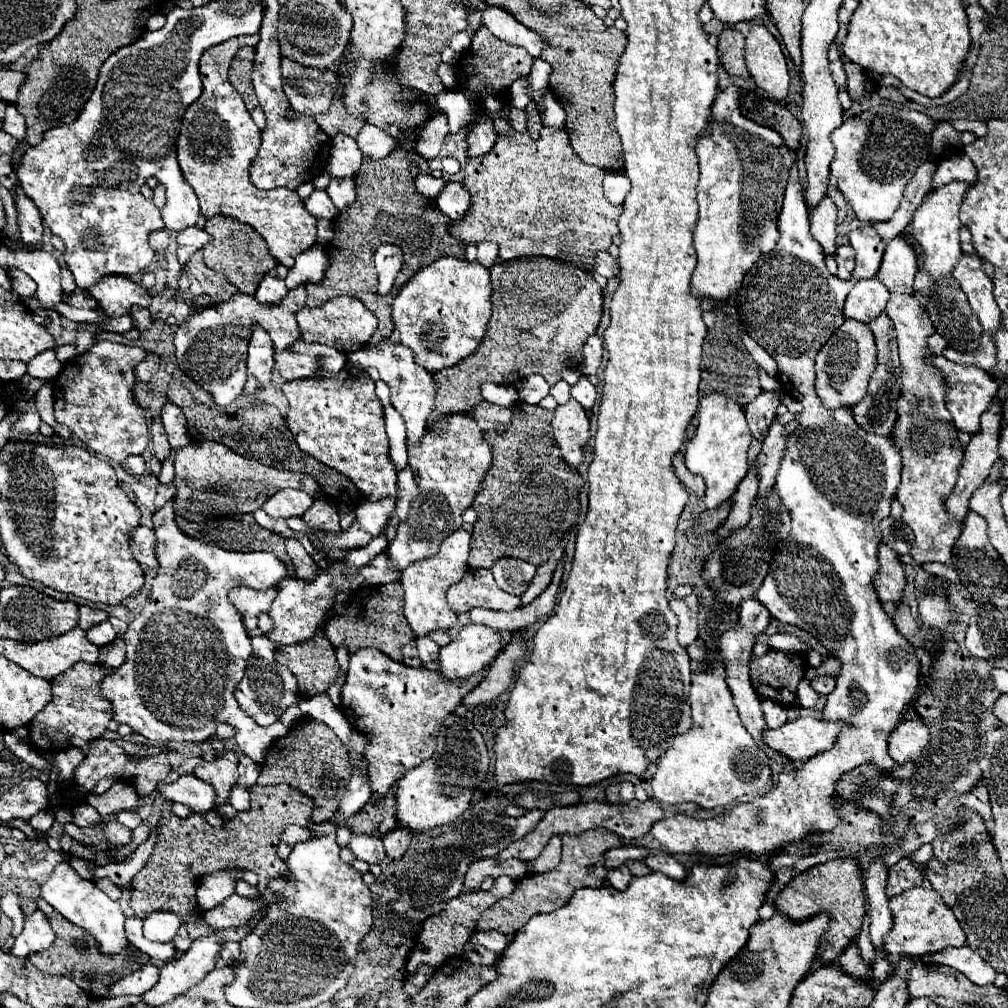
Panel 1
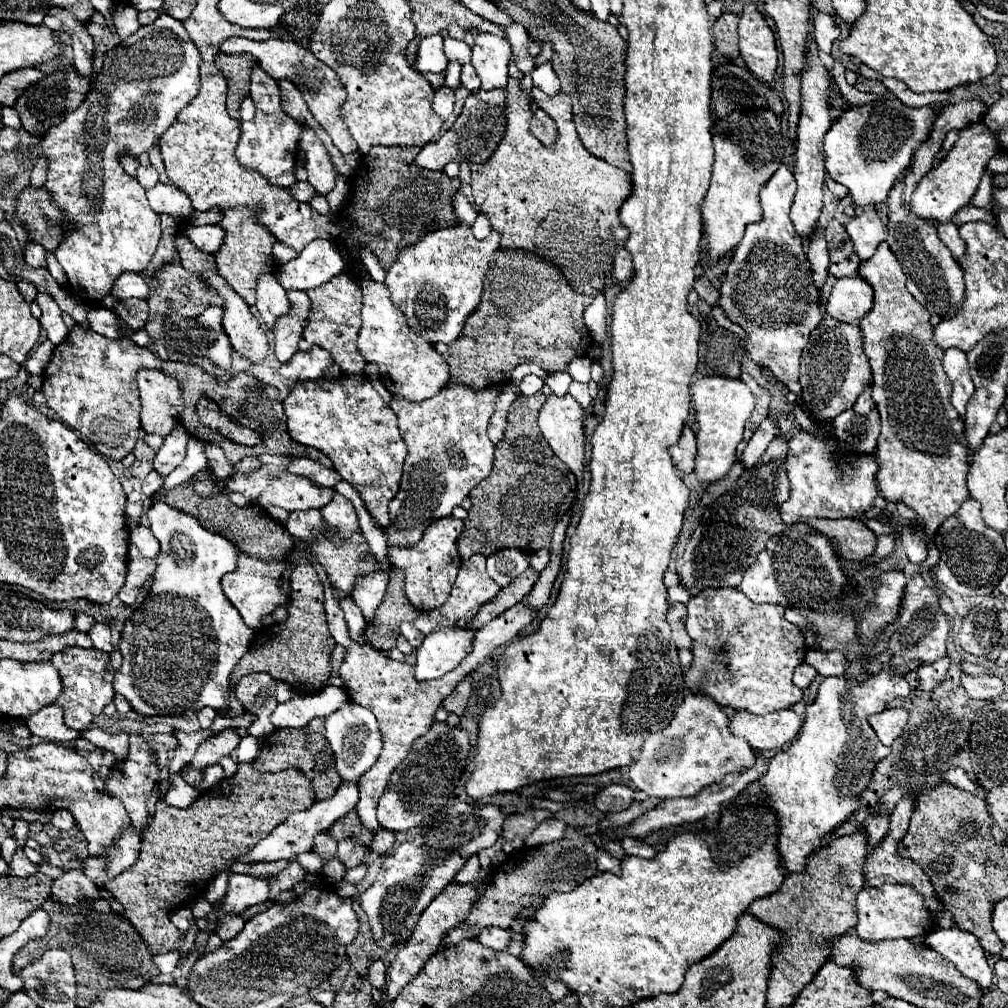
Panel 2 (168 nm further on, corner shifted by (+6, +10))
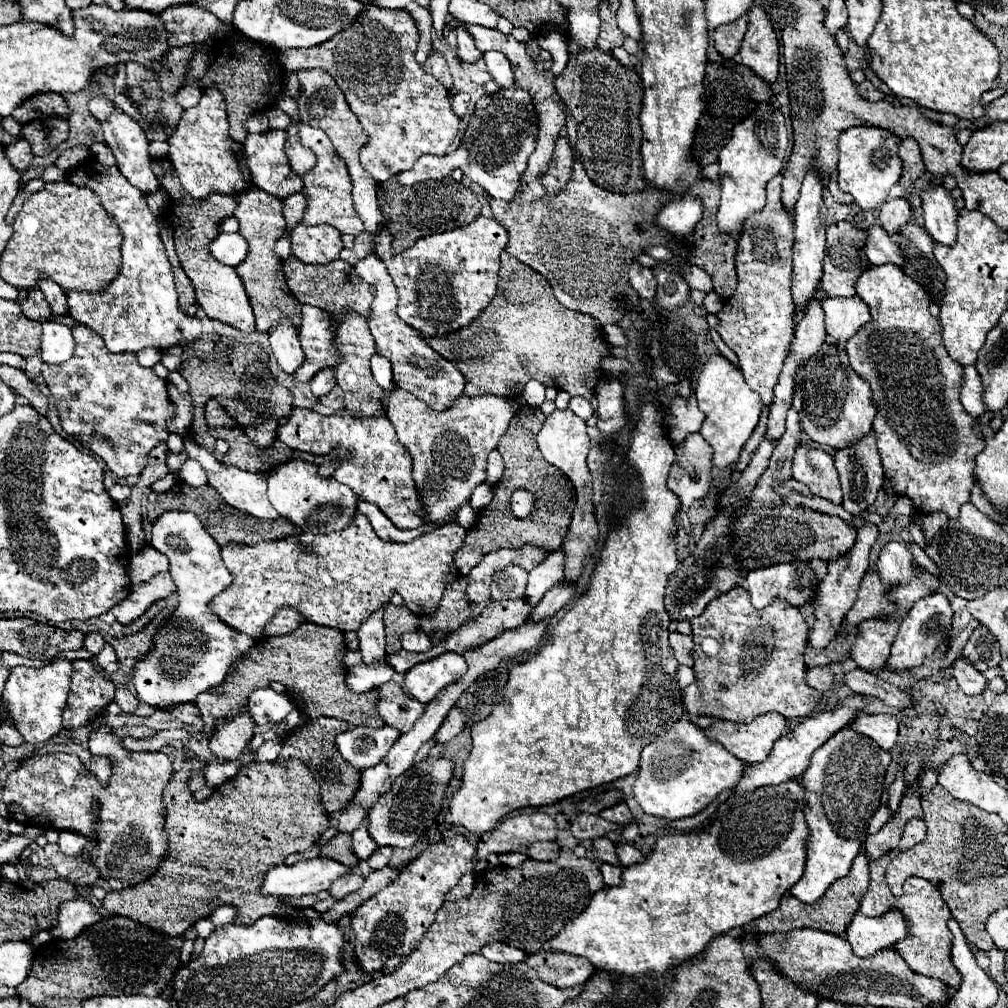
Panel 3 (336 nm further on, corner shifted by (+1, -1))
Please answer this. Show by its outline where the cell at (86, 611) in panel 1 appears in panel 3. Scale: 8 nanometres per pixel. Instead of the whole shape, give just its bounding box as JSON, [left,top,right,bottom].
[85,632,105,654]

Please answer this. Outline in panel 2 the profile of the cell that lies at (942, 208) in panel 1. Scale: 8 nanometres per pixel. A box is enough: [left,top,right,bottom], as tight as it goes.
[912,123,998,223]

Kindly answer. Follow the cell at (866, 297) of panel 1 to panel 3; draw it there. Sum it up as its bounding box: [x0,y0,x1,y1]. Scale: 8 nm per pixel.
[825,298,871,340]

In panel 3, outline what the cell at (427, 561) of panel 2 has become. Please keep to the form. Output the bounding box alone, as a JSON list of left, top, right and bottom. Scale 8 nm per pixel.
[211,512,465,640]

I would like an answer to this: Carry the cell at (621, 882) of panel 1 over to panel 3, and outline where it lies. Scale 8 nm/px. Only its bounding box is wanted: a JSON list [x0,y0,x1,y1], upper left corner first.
[599,862,623,886]

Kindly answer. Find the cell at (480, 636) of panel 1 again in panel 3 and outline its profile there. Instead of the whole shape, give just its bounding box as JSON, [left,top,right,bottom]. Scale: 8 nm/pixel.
[405,652,465,704]

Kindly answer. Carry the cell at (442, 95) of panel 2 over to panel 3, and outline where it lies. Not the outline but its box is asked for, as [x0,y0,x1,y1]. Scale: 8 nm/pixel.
[451,92,469,116]

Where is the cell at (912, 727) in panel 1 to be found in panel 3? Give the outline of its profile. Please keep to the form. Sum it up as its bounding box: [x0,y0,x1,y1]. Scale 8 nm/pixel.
[851,714,899,750]

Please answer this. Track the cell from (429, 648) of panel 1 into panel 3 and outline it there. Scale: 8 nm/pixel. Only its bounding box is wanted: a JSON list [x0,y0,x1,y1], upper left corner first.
[401,630,431,652]

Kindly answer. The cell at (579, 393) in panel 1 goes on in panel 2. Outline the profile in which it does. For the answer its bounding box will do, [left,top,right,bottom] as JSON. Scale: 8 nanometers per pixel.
[568,381,592,409]

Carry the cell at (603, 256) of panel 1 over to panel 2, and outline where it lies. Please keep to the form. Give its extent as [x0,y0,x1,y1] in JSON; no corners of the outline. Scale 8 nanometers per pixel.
[614,247,632,287]

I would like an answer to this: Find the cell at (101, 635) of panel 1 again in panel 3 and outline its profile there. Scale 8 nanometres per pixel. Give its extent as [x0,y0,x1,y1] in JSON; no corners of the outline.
[97,644,117,674]

